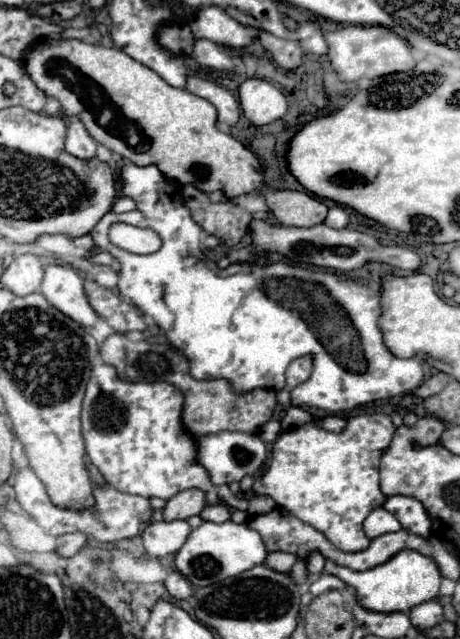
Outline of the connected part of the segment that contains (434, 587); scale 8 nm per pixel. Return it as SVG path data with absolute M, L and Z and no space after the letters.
M402 549L396 555L392 555L388 561L366 571L354 571L354 569L336 565L334 561L326 561L324 571L340 577L346 585L352 585L358 591L360 605L372 611L382 611L382 613L410 611L412 607L424 601L436 599L440 589L440 577L442 577L436 561L414 549Z

